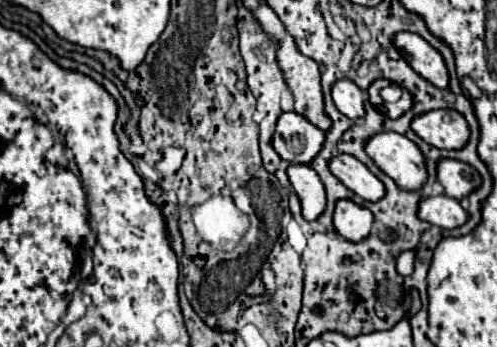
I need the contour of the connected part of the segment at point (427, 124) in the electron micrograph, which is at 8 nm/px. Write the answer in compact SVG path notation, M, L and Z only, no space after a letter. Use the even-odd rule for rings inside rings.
M450 108L432 110L412 120L412 130L428 144L446 150L462 150L470 138L466 118Z

